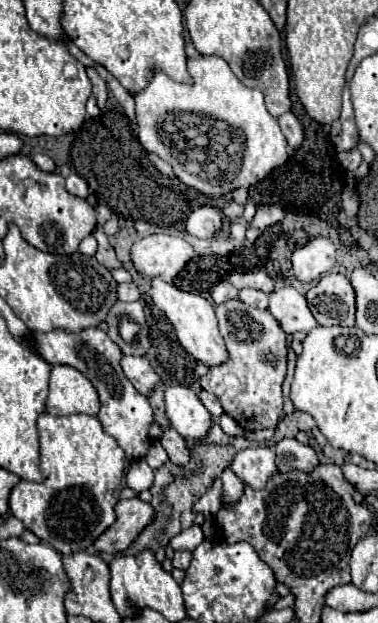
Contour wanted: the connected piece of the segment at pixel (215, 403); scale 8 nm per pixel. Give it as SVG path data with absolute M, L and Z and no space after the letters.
M201 391L199 393L199 399L201 399L201 403L205 405L205 409L215 417L215 419L219 419L221 415L223 415L223 409L221 409L221 403L219 403L219 399L213 395L213 393L207 393L207 391Z

